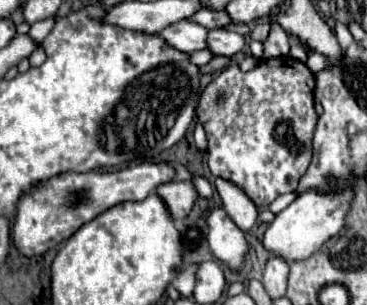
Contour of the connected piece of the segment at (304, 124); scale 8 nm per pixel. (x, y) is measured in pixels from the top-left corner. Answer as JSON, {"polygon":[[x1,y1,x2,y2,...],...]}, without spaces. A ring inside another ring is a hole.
{"polygon":[[285,56,285,58,269,58,261,60,253,70,241,72,237,64,227,66,201,94,197,104,197,118,205,128,207,134,207,154,209,154,209,168,213,176,221,176,235,186,239,186,257,206,269,206,277,196,285,192,293,192,301,174,305,174,311,162,311,140,313,130,317,124,315,102,313,102,313,88,315,88,315,74,299,60],[277,124,289,126,289,138,279,140,275,134],[297,148,303,148,297,152]]}

